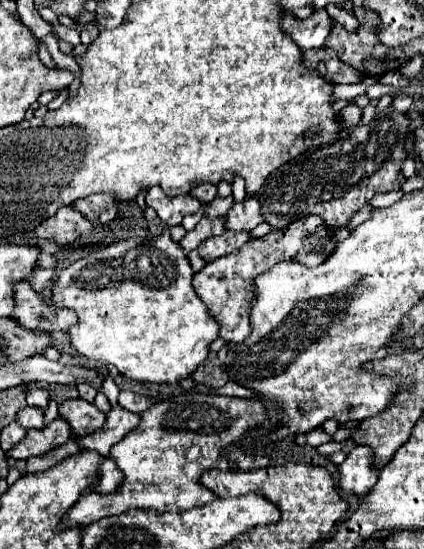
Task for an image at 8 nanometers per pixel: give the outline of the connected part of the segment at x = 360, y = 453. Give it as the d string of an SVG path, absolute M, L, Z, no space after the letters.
M357 446L347 454L345 462L339 464L339 486L343 492L363 498L371 486L375 486L377 472L379 470L371 468L371 450Z

